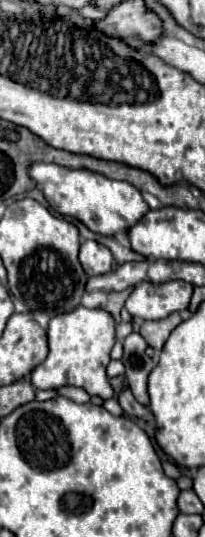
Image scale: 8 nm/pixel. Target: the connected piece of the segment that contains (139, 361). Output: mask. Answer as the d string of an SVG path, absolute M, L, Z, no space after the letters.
M132 332L130 336L124 338L124 356L122 356L122 364L126 366L126 378L128 378L128 386L134 394L134 398L148 406L148 392L146 392L146 384L148 384L148 376L152 372L152 368L156 366L156 362L146 354L148 342Z

